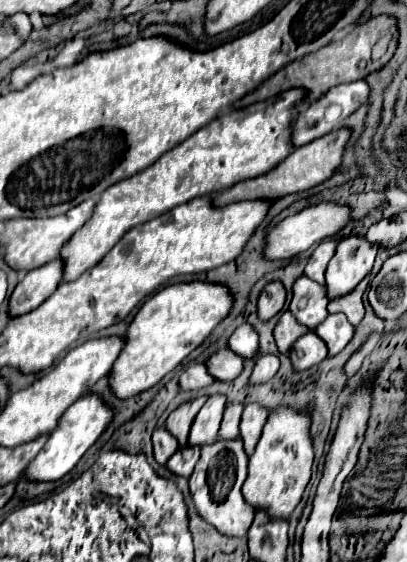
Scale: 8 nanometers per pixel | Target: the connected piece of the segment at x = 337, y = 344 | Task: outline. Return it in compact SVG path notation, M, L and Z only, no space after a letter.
M341 313L329 315L321 325L315 327L315 333L327 343L329 357L337 355L353 337L353 325L349 325L347 317Z

